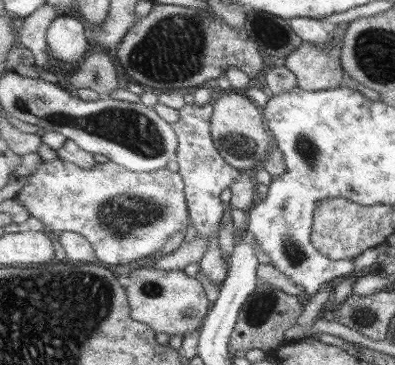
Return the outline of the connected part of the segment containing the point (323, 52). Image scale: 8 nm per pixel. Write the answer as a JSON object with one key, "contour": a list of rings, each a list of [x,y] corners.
{"contour":[[[344,24],[337,25],[326,43],[316,45],[302,42],[284,58],[284,67],[295,75],[297,88],[313,92],[340,86],[345,75],[339,58],[343,28]]]}

